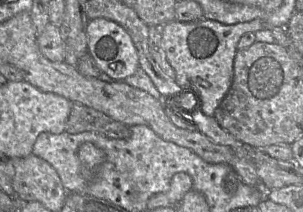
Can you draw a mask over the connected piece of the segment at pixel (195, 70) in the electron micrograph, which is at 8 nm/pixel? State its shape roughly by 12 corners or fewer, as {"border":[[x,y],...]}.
{"border":[[259,19],[163,26],[161,45],[182,88],[214,116],[231,87],[240,38]]}

